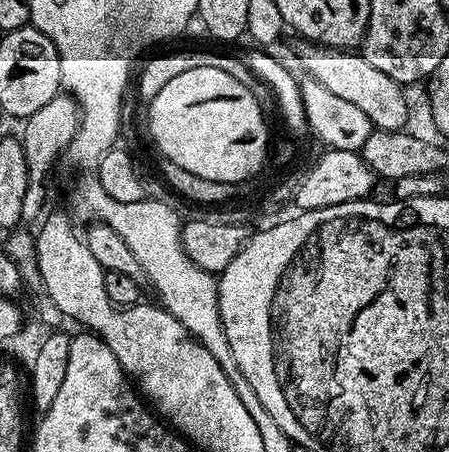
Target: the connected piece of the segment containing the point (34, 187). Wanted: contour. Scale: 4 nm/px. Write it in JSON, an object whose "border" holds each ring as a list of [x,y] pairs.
{"border":[[[59,92],[50,103],[45,104],[31,117],[24,119],[23,132],[20,133],[21,143],[24,148],[24,156],[27,158],[28,182],[26,195],[23,196],[22,211],[20,212],[22,223],[38,223],[44,215],[45,202],[47,200],[47,176],[59,154],[68,149],[75,132],[80,126],[80,106],[74,101],[71,94]]]}

